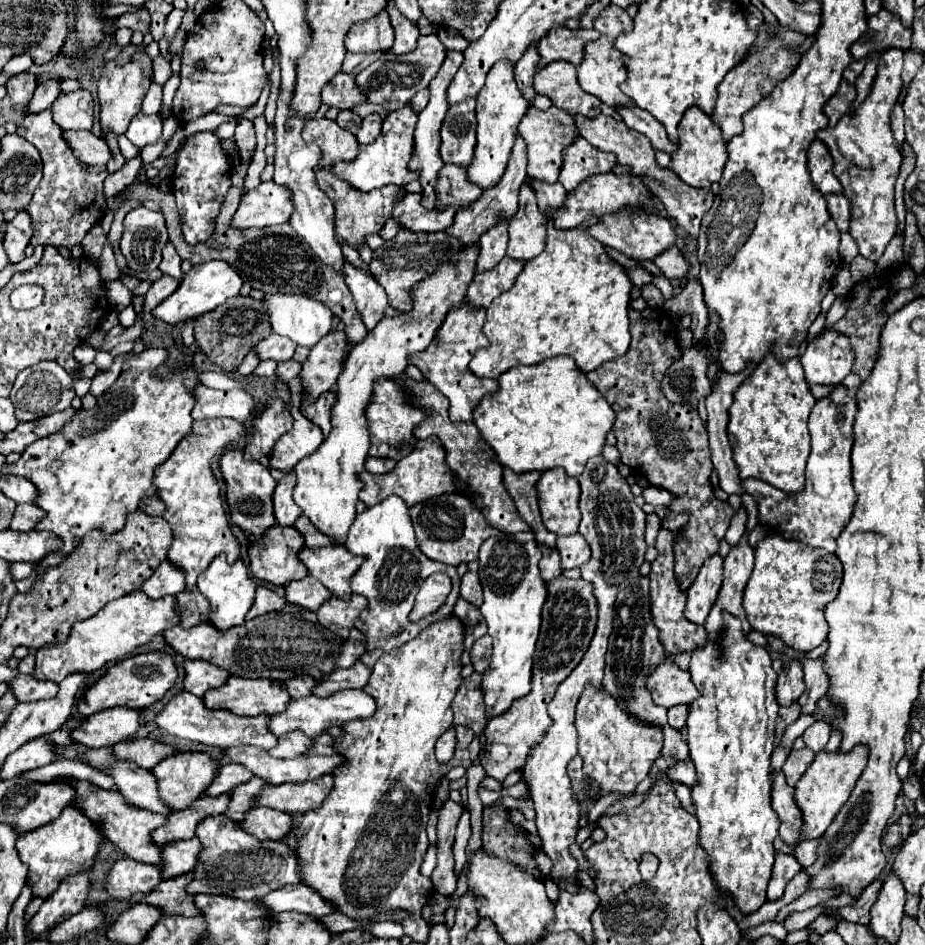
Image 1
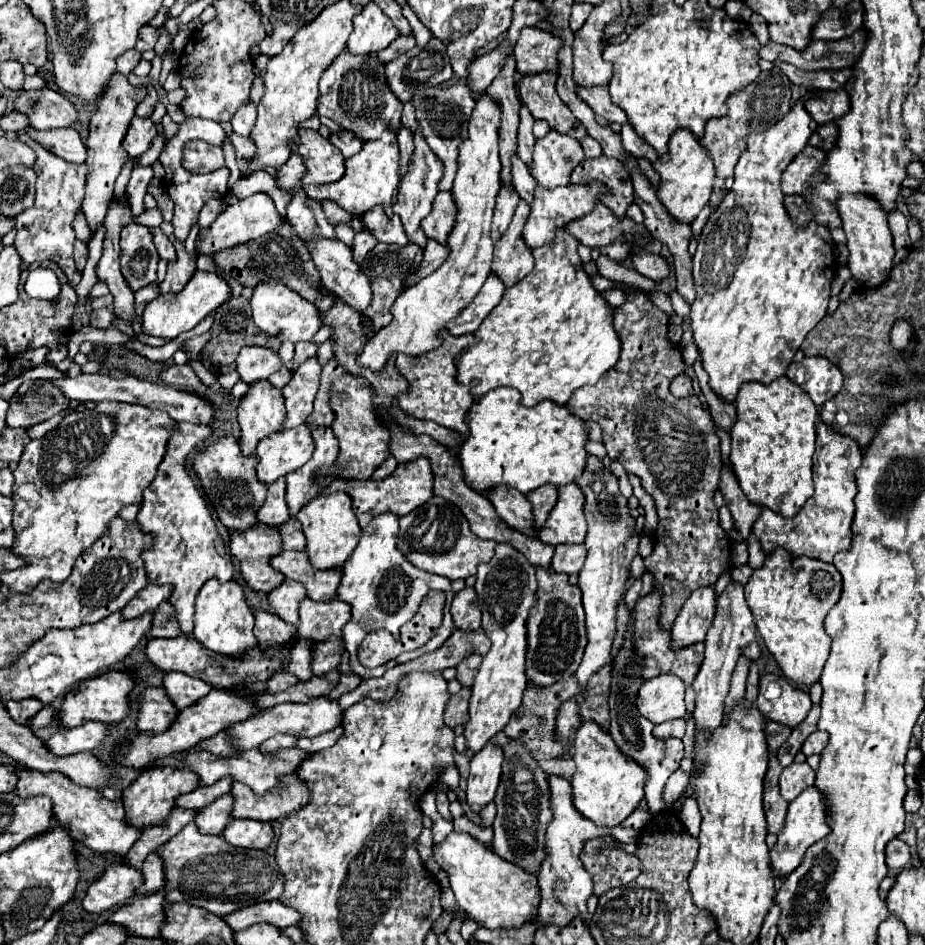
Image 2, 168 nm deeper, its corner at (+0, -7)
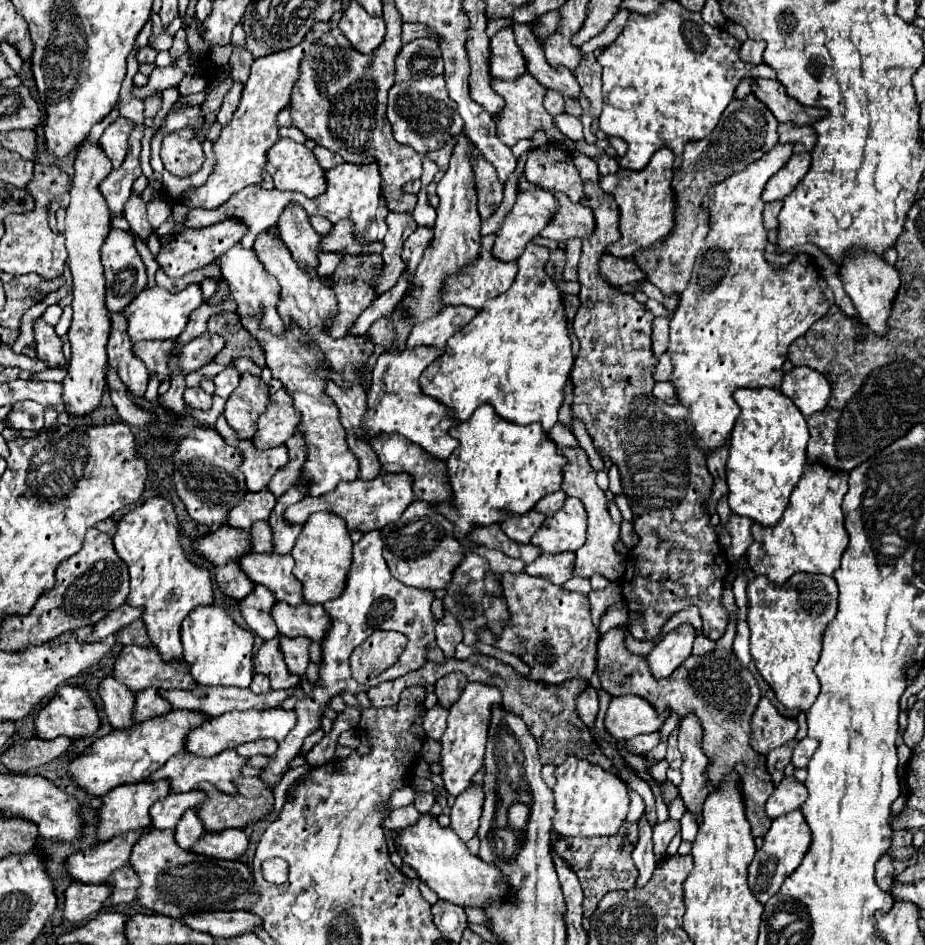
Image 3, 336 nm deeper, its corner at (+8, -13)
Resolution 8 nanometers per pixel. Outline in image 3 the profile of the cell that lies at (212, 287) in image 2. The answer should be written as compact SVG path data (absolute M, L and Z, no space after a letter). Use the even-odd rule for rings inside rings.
M190 284L182 292L170 294L168 290L162 290L154 286L152 290L140 292L128 306L126 306L126 318L128 318L128 336L132 342L140 340L176 340L182 330L188 324L190 314L204 304L200 284Z

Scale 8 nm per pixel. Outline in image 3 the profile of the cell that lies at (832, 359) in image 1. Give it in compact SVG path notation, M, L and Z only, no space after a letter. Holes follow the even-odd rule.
M796 366L786 372L780 390L792 398L792 402L806 418L822 410L826 406L826 400L830 400L830 384L826 376L808 366Z

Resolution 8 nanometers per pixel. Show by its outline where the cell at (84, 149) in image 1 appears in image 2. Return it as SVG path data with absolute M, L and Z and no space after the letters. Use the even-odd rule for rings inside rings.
M54 128L54 130L34 130L40 146L46 146L52 154L58 154L64 160L82 164L86 160L86 146L80 134L72 128Z

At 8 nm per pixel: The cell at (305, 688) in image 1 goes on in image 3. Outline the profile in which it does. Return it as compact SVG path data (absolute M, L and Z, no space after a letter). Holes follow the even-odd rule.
M254 674L254 680L250 684L250 690L256 692L256 694L266 694L266 692L272 690L270 688L270 680L266 676L262 676L262 674Z

